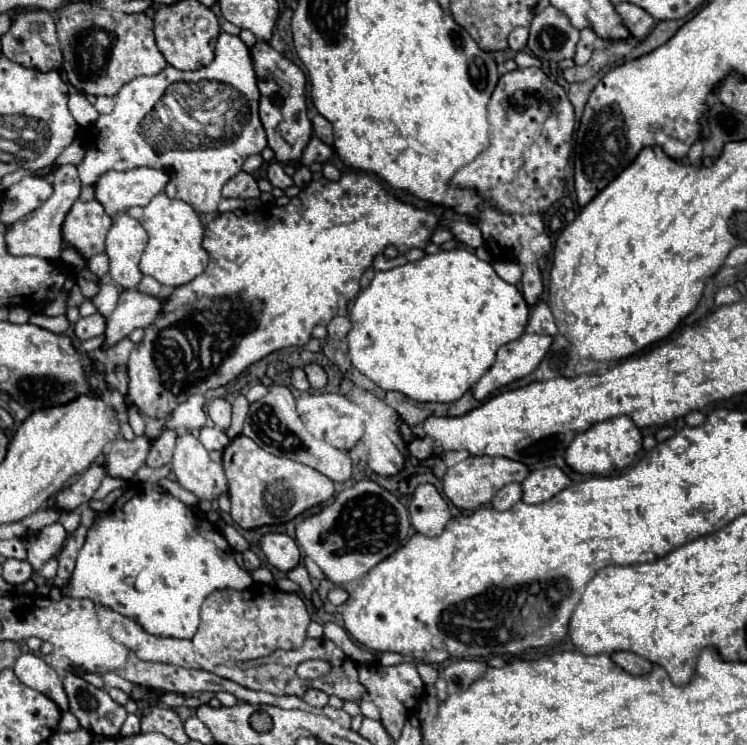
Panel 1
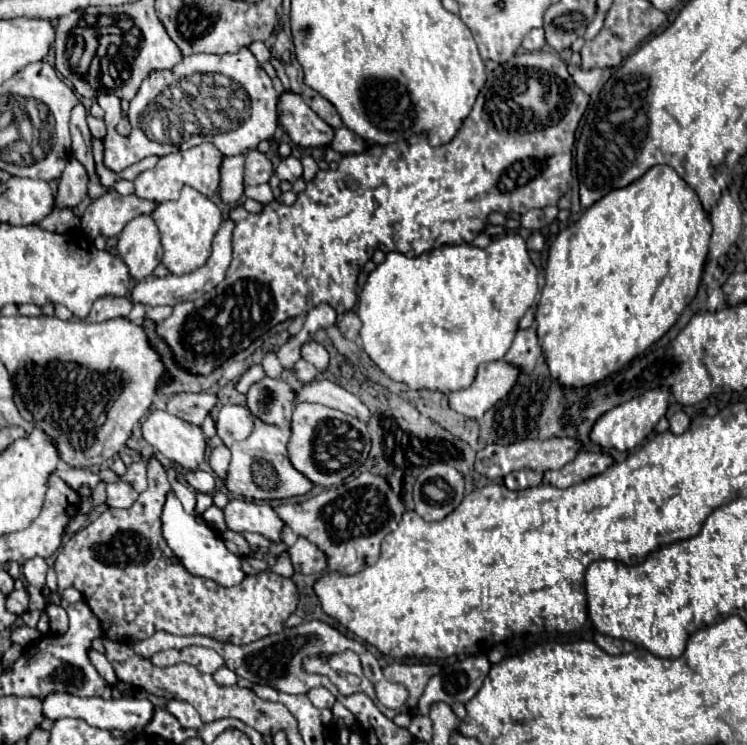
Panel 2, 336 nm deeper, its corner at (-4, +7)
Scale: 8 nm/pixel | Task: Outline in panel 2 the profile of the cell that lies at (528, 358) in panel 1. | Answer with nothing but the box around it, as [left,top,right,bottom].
[446,361,520,419]

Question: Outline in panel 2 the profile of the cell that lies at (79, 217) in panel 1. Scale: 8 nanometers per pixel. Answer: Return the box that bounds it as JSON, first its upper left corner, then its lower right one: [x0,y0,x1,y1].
[82,188,156,241]

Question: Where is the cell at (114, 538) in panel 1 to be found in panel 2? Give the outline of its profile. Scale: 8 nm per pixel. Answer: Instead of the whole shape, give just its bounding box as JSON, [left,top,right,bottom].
[162,493,242,587]

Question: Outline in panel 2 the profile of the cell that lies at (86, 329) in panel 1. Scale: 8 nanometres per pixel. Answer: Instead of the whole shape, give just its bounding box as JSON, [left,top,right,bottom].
[88,297,132,321]

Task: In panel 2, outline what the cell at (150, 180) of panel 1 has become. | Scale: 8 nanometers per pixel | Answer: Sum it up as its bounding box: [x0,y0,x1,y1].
[134,145,224,203]

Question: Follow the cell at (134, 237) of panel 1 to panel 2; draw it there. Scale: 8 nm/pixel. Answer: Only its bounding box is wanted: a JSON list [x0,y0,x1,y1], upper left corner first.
[118,215,164,281]

